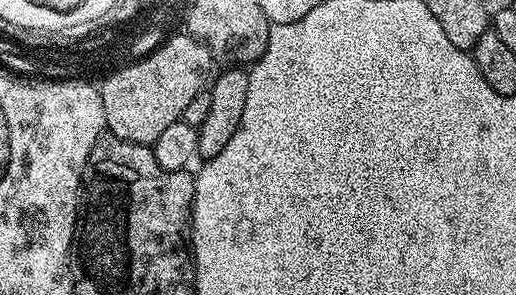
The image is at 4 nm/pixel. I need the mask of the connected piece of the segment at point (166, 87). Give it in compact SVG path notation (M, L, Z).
M188 37L172 41L171 44L136 69L127 69L120 74L111 72L106 83L101 84L104 119L109 136L137 145L153 146L167 127L182 120L184 107L188 107L188 103L192 103L192 99L196 99L196 95L207 88L212 66L208 47Z

